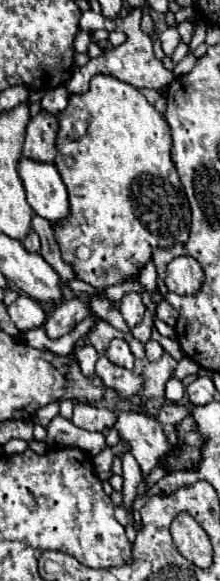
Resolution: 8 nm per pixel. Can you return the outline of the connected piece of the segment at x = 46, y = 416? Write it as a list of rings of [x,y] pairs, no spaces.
[[[54,401],[48,404],[45,407],[42,407],[37,410],[36,417],[38,419],[39,424],[46,427],[48,423],[59,413],[60,402]]]

